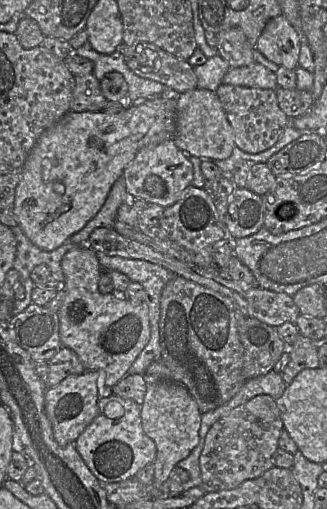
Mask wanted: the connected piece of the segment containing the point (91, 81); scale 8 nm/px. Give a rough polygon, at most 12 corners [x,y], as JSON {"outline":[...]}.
{"outline":[[92,74],[75,76],[71,110],[101,111],[108,99]]}

